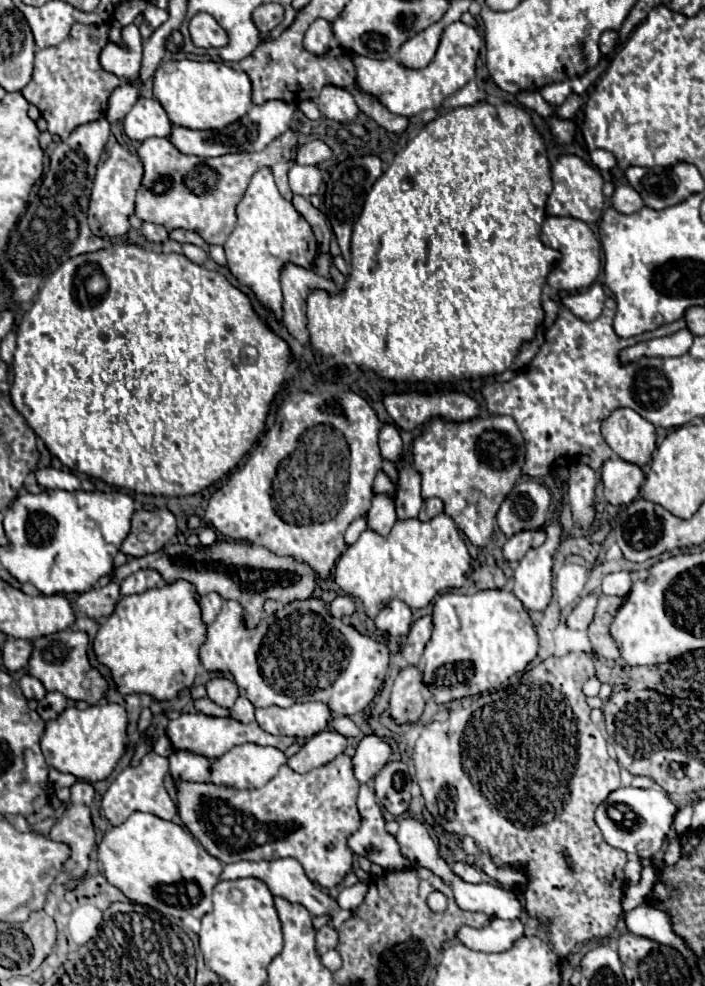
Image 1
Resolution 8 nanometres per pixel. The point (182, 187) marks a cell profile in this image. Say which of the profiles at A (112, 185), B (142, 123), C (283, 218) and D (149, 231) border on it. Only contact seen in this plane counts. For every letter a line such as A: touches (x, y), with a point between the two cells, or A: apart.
A: touches (141, 179)
B: touches (153, 137)
C: touches (246, 189)
D: touches (156, 223)

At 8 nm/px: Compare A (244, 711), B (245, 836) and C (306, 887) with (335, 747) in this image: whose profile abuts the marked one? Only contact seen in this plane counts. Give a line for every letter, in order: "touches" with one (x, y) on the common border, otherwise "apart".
A: apart
B: touches (315, 767)
C: apart

